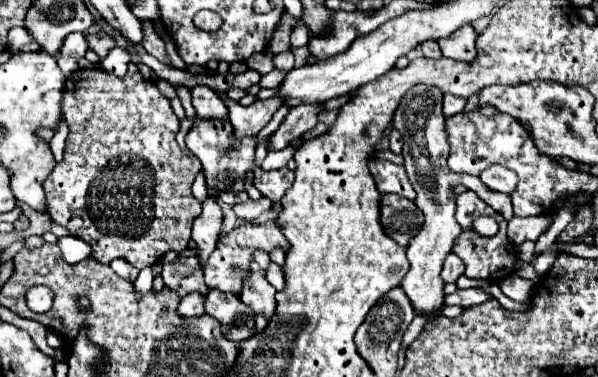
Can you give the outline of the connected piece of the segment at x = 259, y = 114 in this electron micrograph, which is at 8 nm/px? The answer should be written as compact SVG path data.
M215 91L215 93L226 102L230 110L230 124L234 126L236 138L252 138L256 136L274 116L274 112L282 106L282 98L274 96L262 102L254 102L250 106L240 106L238 102L230 100L225 92Z

